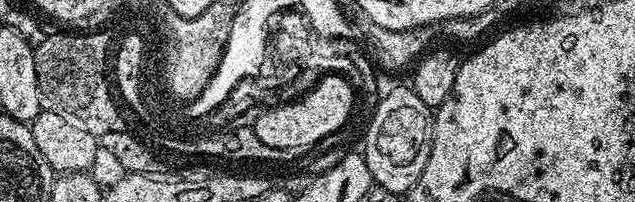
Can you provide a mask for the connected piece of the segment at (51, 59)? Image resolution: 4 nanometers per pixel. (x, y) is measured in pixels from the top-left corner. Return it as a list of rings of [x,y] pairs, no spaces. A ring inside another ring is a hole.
[[[108,32],[60,33],[64,34],[45,33],[43,40],[34,48],[40,97],[47,109],[72,118],[97,136],[111,130],[125,129],[126,122],[116,107],[118,98],[110,81],[108,49],[112,46],[111,36]]]

